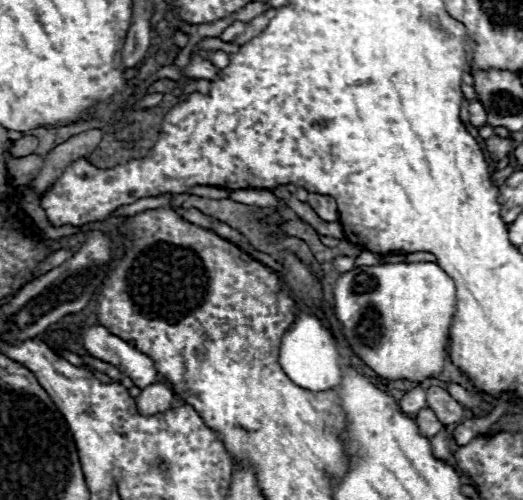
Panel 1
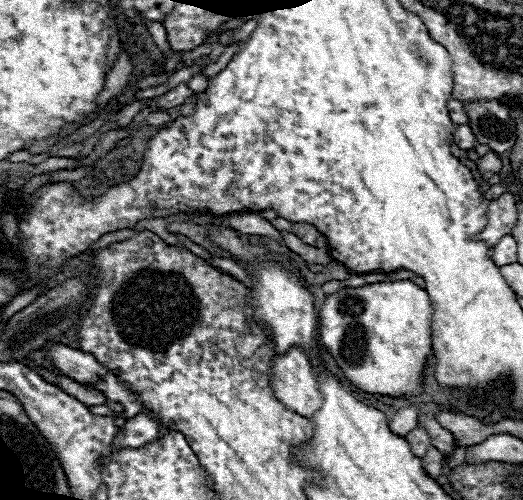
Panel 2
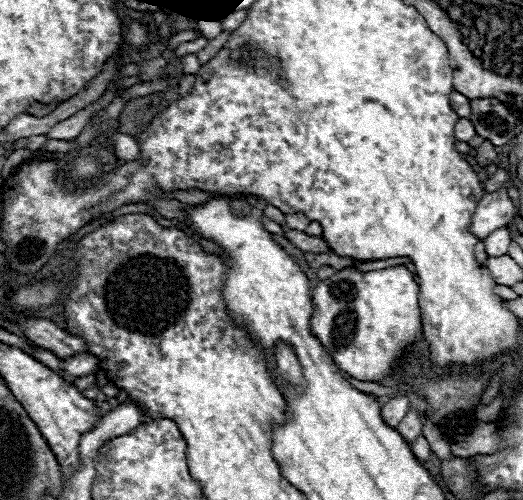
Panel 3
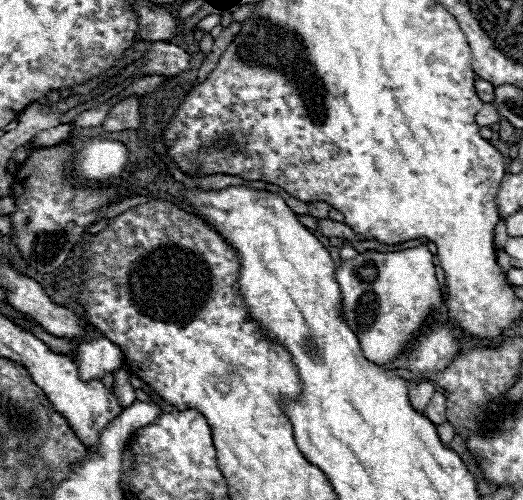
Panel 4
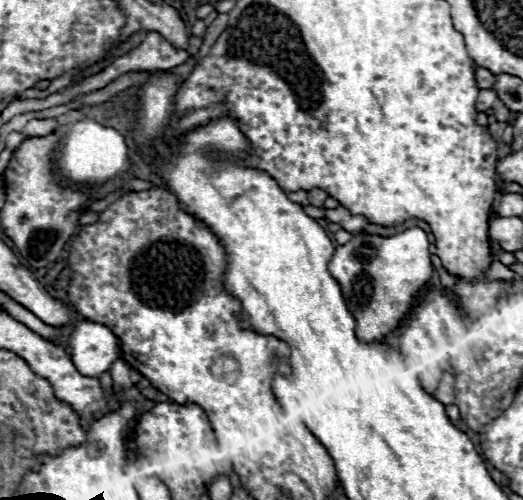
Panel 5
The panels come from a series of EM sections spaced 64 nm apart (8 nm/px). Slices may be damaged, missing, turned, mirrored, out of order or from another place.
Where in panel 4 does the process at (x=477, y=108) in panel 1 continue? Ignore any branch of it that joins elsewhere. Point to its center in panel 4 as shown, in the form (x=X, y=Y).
(x=488, y=116)

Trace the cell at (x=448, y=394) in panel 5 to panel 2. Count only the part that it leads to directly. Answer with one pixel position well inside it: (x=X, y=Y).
(x=420, y=441)

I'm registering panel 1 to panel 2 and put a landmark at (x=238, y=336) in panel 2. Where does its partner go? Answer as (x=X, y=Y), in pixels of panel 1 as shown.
(x=251, y=310)

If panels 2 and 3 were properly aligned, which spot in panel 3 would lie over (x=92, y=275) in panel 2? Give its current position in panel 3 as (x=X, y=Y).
(x=84, y=257)

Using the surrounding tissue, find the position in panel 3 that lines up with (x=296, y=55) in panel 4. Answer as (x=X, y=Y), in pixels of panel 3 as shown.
(x=277, y=67)

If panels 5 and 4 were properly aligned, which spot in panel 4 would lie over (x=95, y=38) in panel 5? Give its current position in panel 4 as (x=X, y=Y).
(x=102, y=47)

